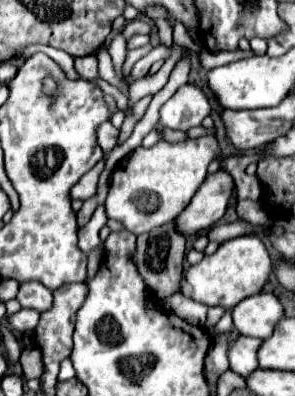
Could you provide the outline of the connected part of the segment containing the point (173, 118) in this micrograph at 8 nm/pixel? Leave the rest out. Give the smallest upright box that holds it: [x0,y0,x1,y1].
[160,84,212,130]

